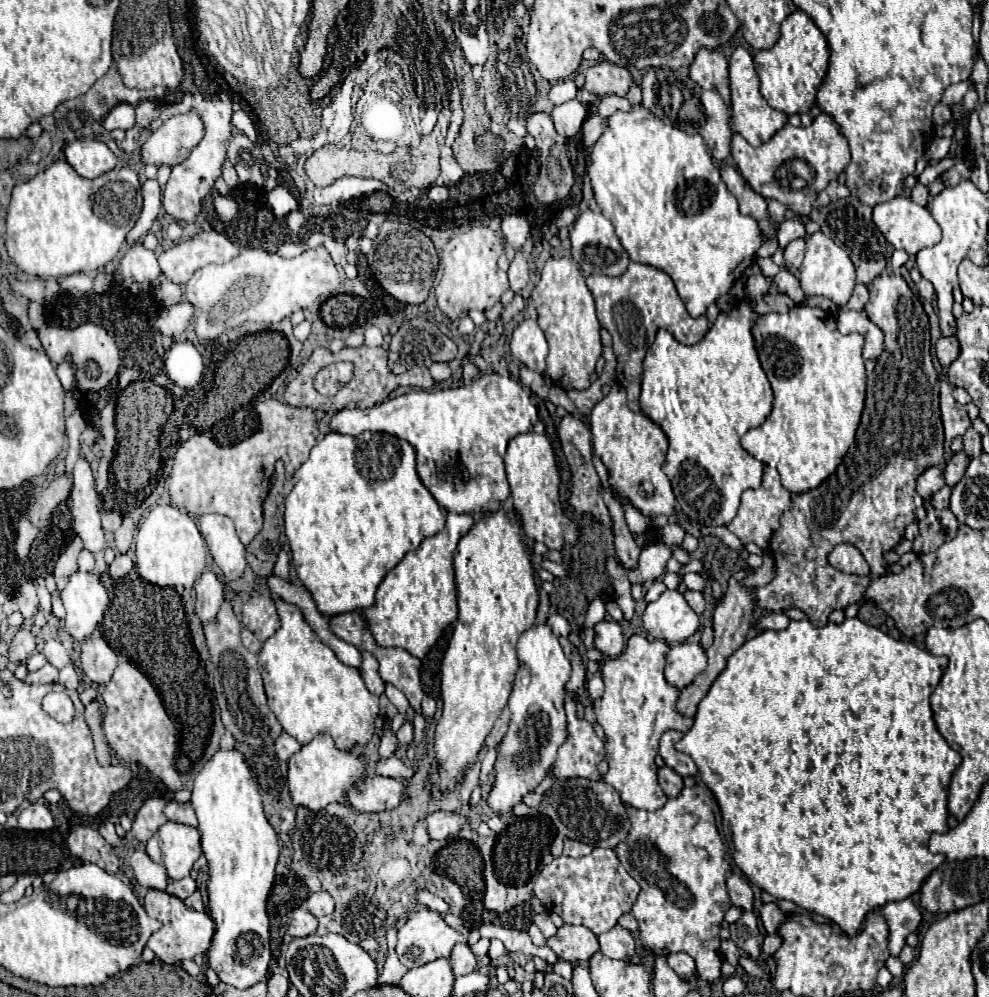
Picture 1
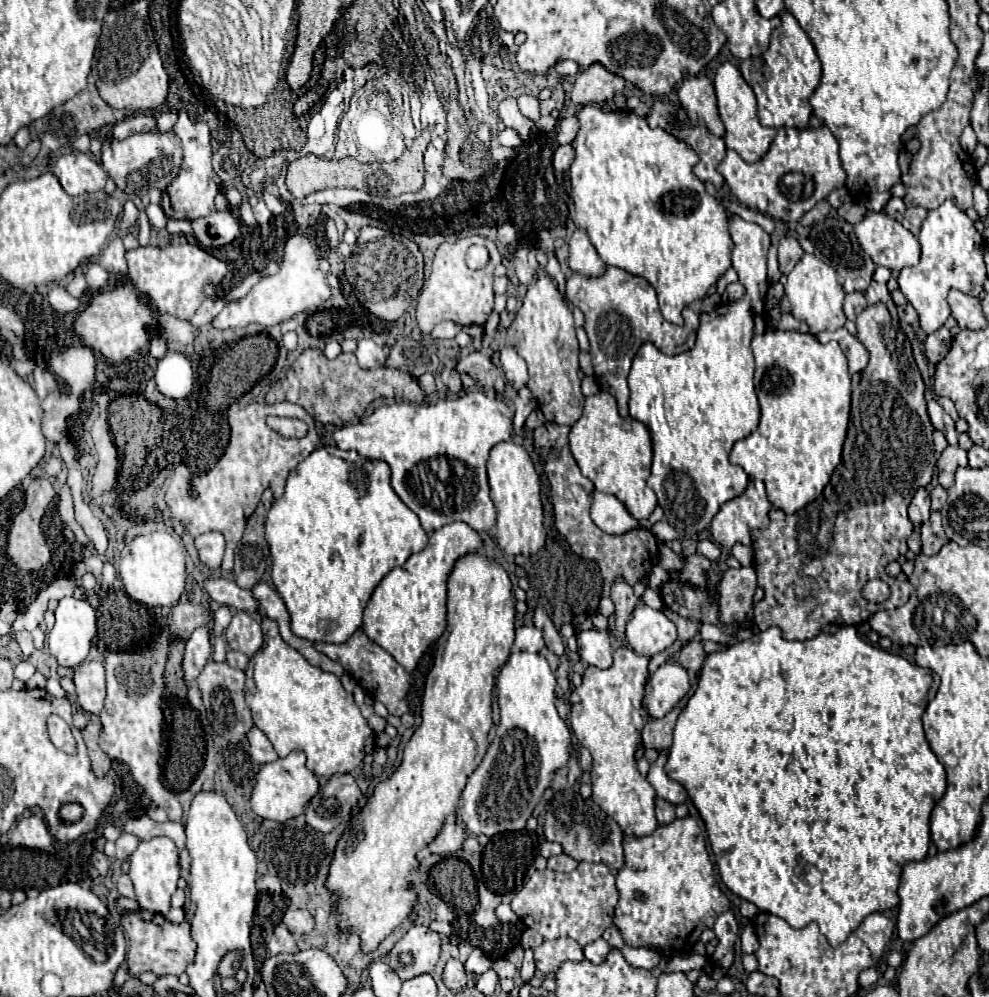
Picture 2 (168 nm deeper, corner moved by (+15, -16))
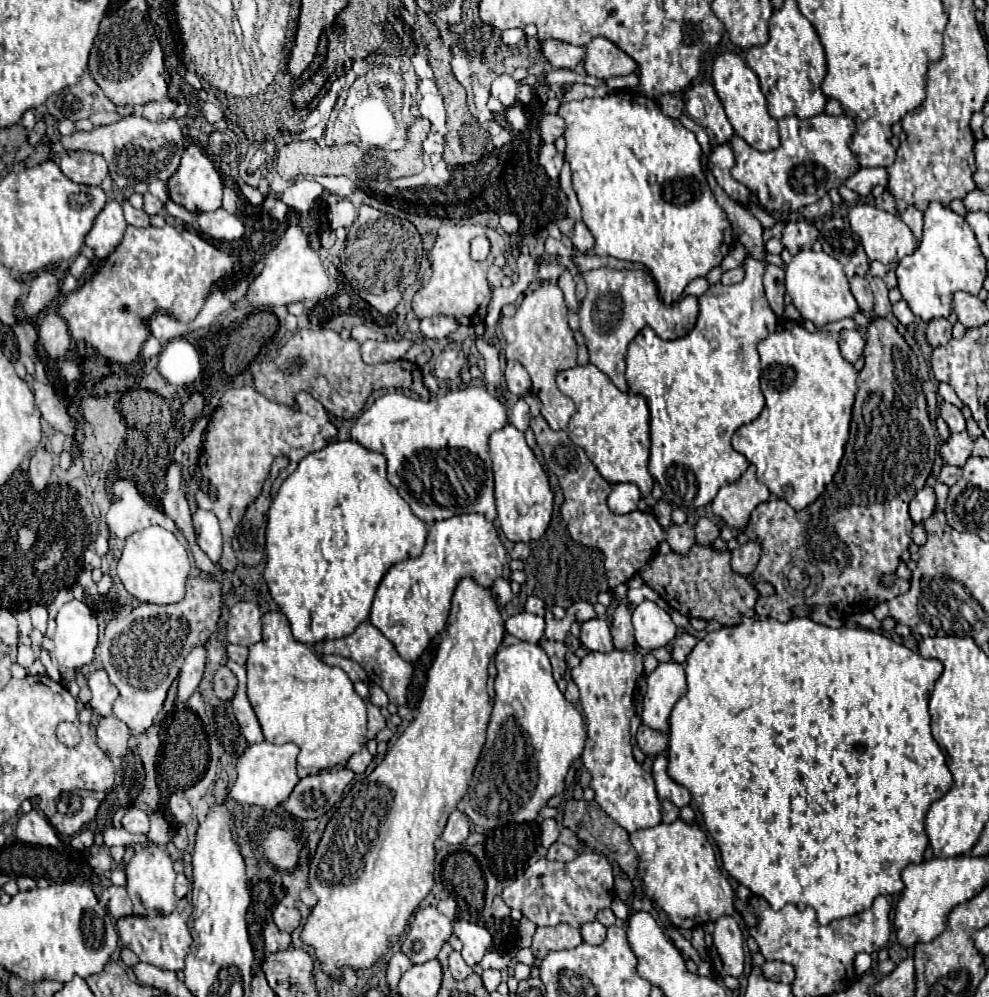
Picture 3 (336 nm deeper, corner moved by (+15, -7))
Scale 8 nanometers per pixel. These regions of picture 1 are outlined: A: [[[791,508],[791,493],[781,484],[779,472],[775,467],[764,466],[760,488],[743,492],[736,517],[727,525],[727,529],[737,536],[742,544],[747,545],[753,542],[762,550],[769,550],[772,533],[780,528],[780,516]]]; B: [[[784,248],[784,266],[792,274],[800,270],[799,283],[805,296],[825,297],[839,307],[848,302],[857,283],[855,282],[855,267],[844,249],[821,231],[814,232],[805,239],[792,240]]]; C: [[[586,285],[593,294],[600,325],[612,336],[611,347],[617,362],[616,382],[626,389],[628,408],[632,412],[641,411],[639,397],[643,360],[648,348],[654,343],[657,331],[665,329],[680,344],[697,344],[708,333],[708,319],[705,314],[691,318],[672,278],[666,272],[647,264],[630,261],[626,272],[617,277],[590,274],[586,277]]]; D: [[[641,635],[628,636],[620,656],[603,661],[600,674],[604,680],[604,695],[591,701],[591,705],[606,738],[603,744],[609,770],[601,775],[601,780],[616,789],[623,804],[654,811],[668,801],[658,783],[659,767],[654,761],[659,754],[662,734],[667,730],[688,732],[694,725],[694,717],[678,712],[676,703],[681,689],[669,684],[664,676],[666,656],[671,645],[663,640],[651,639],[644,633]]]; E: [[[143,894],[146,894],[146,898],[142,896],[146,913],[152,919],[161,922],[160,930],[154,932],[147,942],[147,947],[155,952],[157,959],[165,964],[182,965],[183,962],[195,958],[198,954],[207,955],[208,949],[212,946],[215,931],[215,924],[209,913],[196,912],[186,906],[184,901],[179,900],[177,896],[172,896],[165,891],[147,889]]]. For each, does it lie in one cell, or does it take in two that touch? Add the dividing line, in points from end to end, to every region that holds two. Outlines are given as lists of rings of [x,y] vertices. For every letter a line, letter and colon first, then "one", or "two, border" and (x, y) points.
A: one
B: two, border (805, 239), (803, 258), (799, 268)
C: one
D: one
E: one

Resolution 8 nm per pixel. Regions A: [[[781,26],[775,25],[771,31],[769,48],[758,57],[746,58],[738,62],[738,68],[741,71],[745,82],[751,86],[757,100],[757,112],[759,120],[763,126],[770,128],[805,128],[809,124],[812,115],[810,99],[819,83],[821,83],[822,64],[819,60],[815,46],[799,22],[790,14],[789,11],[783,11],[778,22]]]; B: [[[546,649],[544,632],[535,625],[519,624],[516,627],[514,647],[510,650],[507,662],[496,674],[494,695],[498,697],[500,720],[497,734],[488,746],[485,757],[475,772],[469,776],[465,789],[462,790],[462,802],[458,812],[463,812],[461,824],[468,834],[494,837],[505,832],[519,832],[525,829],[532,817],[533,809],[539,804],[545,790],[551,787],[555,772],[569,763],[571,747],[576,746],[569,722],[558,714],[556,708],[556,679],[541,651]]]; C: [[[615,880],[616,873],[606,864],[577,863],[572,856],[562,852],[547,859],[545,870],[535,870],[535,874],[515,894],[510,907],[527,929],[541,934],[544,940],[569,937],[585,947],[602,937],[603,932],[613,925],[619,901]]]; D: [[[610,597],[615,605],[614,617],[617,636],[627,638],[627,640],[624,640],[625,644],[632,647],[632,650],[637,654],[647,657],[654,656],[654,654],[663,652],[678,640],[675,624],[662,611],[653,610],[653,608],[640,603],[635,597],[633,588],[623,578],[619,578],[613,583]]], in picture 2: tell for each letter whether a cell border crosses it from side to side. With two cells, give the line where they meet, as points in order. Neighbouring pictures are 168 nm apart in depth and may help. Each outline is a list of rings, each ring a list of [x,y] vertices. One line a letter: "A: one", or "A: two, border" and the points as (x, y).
A: one
B: two, border (514, 647), (523, 651), (540, 652)
C: two, border (578, 863), (571, 871), (567, 872), (546, 868)
D: two, border (639, 602), (632, 609), (631, 615), (626, 621), (624, 635)

